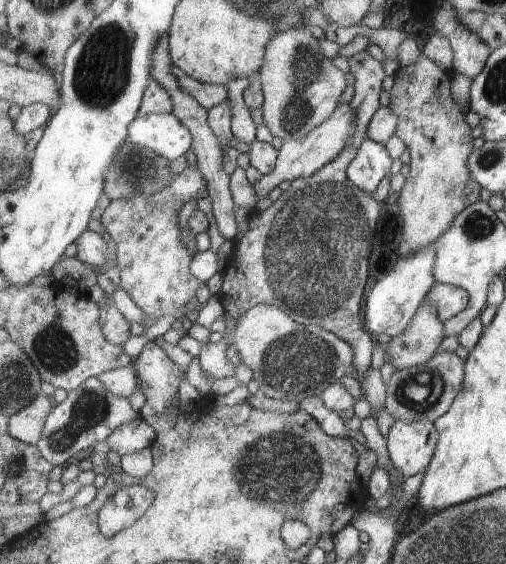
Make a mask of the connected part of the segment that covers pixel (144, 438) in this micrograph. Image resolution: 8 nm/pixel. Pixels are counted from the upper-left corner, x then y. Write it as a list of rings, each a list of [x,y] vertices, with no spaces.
[[[138,419],[118,427],[106,441],[110,450],[123,456],[150,447],[156,439],[155,428],[144,419]]]

